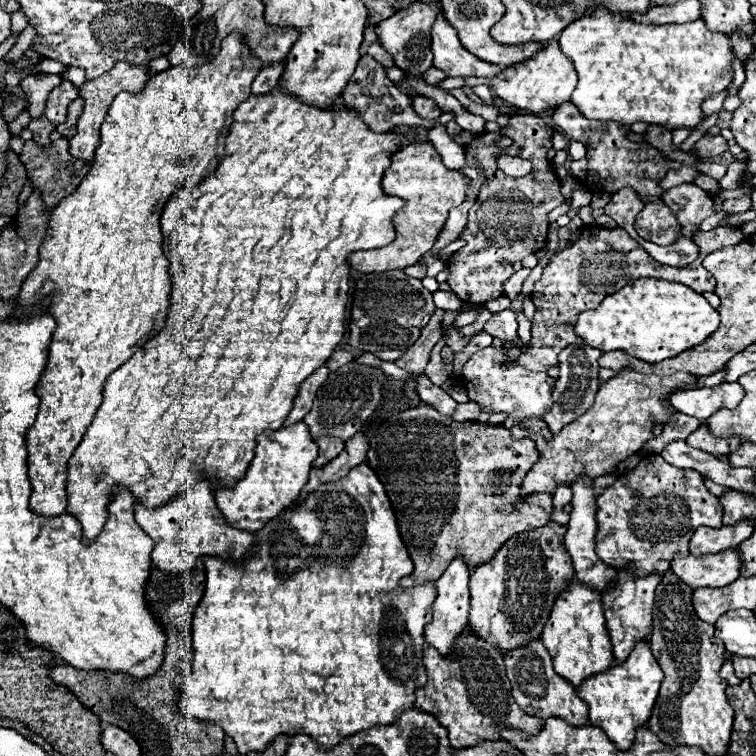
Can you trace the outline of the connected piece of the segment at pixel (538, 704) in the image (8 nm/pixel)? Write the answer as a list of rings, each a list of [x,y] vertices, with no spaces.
[[[540,637],[532,639],[524,647],[506,651],[504,653],[504,661],[506,661],[508,679],[512,683],[512,697],[516,699],[516,703],[526,713],[532,713],[532,715],[536,715],[540,719],[562,717],[570,725],[584,725],[584,723],[588,723],[588,705],[578,697],[576,687],[554,671],[552,657],[550,657],[550,653],[544,647]]]

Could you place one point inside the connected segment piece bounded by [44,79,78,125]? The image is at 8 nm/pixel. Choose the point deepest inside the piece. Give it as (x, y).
(57, 105)

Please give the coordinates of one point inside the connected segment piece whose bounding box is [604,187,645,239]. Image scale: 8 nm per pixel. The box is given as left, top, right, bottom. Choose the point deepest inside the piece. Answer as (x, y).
(624, 205)

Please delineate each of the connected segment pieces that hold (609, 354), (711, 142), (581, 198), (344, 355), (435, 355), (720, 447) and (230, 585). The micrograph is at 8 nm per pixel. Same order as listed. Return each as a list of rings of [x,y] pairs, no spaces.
[[[616,349],[616,351],[606,351],[606,353],[602,353],[602,357],[598,359],[600,367],[608,367],[608,369],[612,369],[612,371],[620,371],[620,369],[624,369],[624,367],[634,367],[634,361],[638,361],[638,359],[628,357],[628,353],[626,353],[626,351],[620,351],[620,349]]]
[[[706,135],[694,145],[694,151],[698,151],[702,159],[712,159],[728,151],[728,141],[722,135]]]
[[[576,189],[572,193],[572,207],[584,207],[584,205],[590,205],[590,199],[592,199],[592,193],[588,189]]]
[[[336,349],[336,351],[332,353],[330,361],[328,361],[328,367],[330,367],[330,371],[336,371],[340,365],[344,365],[344,363],[348,363],[348,361],[352,361],[352,359],[354,359],[354,357],[352,357],[350,351]]]
[[[442,339],[442,341],[438,341],[438,343],[434,345],[432,355],[430,355],[430,361],[428,361],[426,371],[424,371],[424,373],[430,377],[430,381],[432,381],[432,383],[436,383],[436,385],[442,385],[442,383],[448,379],[448,375],[444,375],[446,365],[444,365],[444,361],[440,359],[440,351],[442,351],[444,343],[446,343],[446,341]]]
[[[700,423],[700,427],[686,439],[686,443],[690,447],[696,447],[696,449],[702,449],[710,455],[728,455],[732,451],[736,451],[740,447],[740,439],[738,437],[732,437],[732,439],[718,439],[712,435],[712,431],[708,429],[706,423]]]
[[[366,461],[352,467],[350,473],[338,481],[322,483],[320,491],[310,493],[302,503],[292,505],[278,513],[278,517],[270,519],[260,531],[256,531],[254,545],[250,547],[246,559],[232,563],[220,557],[204,555],[206,565],[206,591],[200,605],[194,611],[192,621],[192,645],[194,645],[194,665],[188,679],[180,687],[178,709],[188,719],[206,719],[222,725],[222,729],[236,741],[238,753],[244,755],[248,751],[266,749],[266,745],[278,735],[294,735],[296,731],[304,731],[312,735],[322,747],[334,747],[340,739],[364,731],[372,725],[390,723],[396,715],[414,705],[414,691],[424,687],[426,669],[422,665],[422,649],[424,649],[424,625],[432,621],[432,603],[436,599],[436,585],[426,583],[412,589],[402,589],[400,579],[410,575],[414,565],[410,553],[400,537],[398,521],[392,509],[392,503],[386,495],[384,485],[376,473],[368,467]]]

